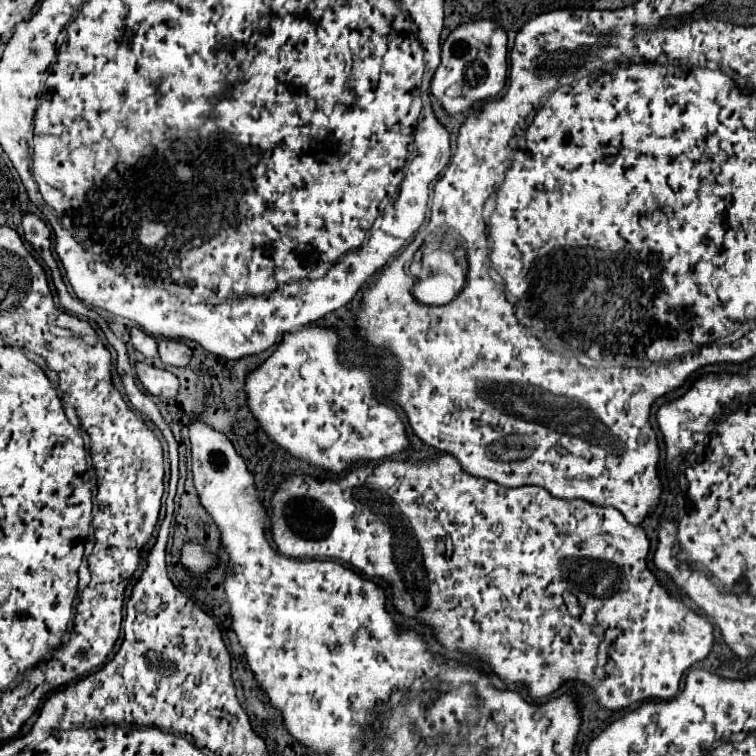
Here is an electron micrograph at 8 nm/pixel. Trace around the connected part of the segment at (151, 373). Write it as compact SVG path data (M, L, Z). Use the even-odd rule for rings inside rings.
M136 362L136 378L146 388L148 394L160 398L174 398L178 392L178 378L162 368L154 368L146 362Z

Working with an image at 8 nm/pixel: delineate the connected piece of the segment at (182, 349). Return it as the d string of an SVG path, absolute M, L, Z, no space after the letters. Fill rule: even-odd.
M168 338L158 340L158 354L160 354L160 360L170 366L186 366L192 358L192 350L186 344L178 340L168 340Z

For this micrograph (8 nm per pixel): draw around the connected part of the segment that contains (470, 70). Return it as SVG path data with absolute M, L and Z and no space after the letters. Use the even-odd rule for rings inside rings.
M474 20L458 26L442 44L442 62L434 72L430 92L448 114L466 112L480 100L494 98L506 82L506 32L494 20Z

